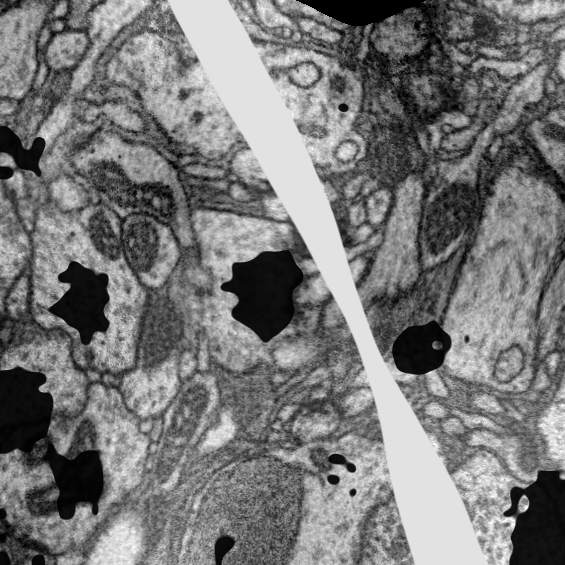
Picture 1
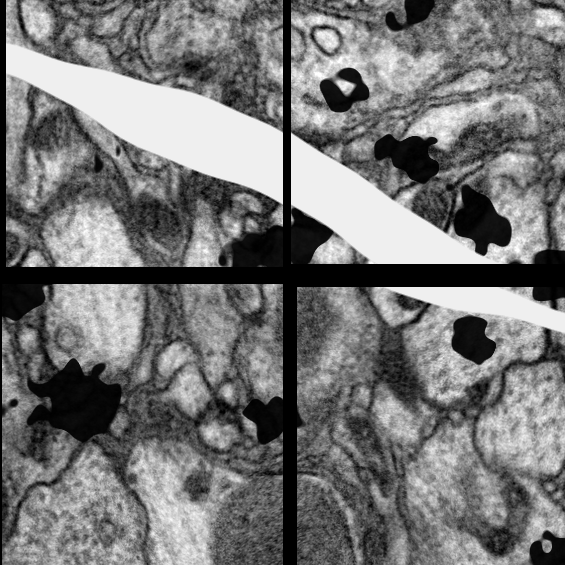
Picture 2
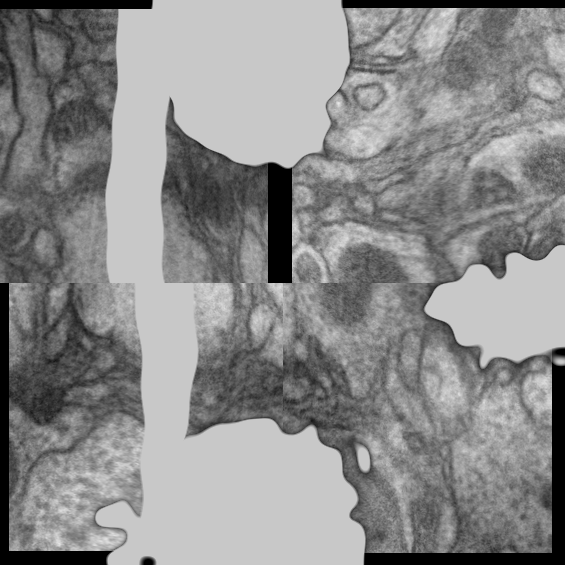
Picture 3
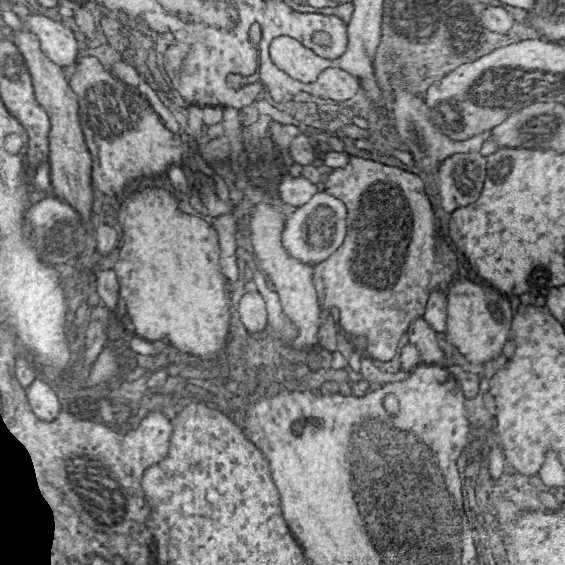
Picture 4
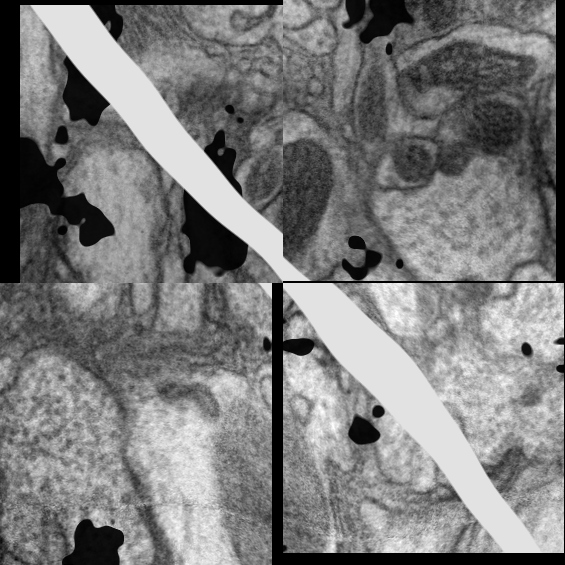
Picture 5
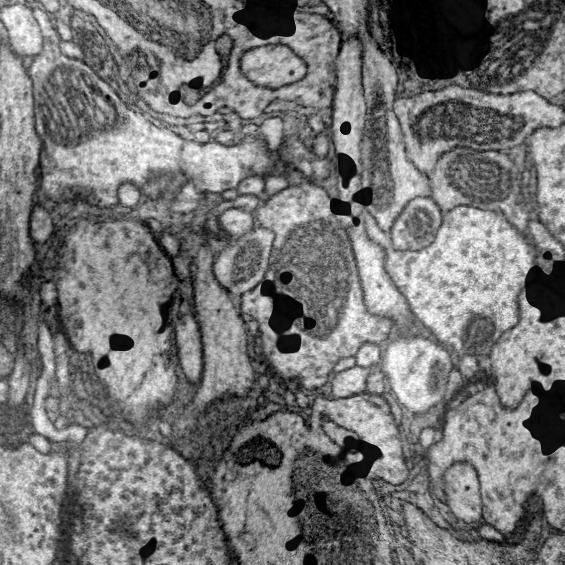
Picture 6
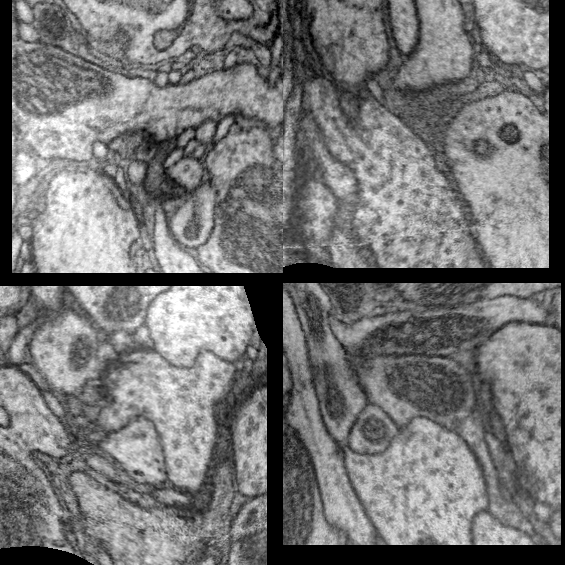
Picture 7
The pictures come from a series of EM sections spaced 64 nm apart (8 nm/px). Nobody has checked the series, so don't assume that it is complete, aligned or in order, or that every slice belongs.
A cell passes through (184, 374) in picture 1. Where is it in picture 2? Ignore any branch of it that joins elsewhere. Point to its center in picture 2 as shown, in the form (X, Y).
(361, 393)

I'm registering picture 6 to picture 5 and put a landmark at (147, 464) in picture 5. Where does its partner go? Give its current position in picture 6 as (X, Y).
(234, 536)

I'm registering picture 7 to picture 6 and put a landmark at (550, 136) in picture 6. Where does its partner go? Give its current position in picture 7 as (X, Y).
(516, 336)

